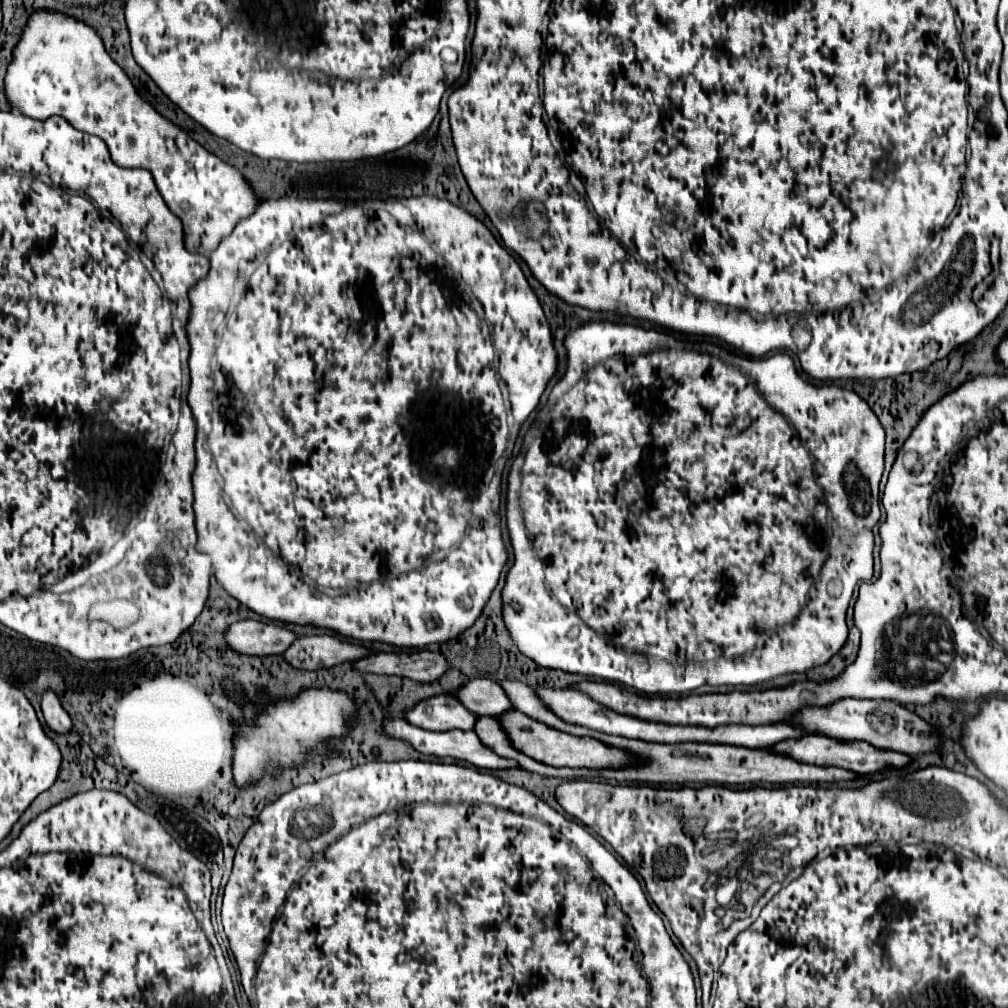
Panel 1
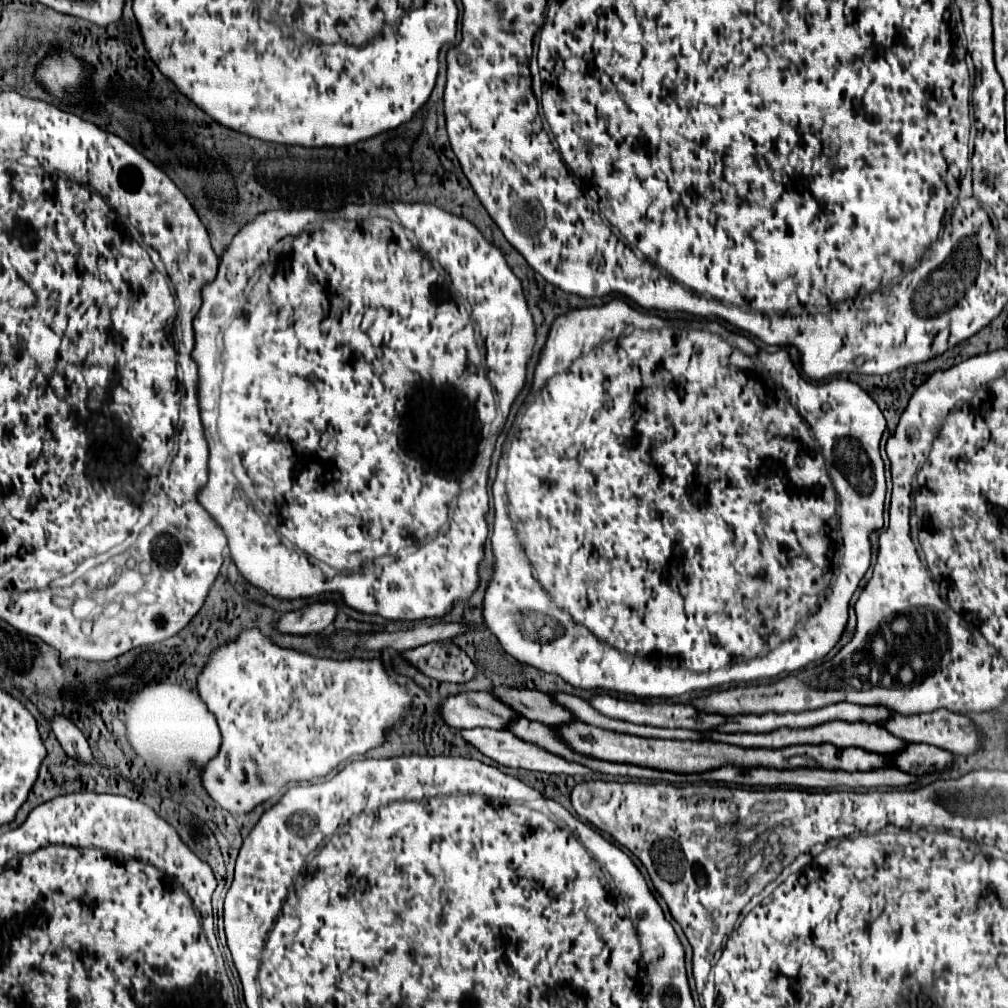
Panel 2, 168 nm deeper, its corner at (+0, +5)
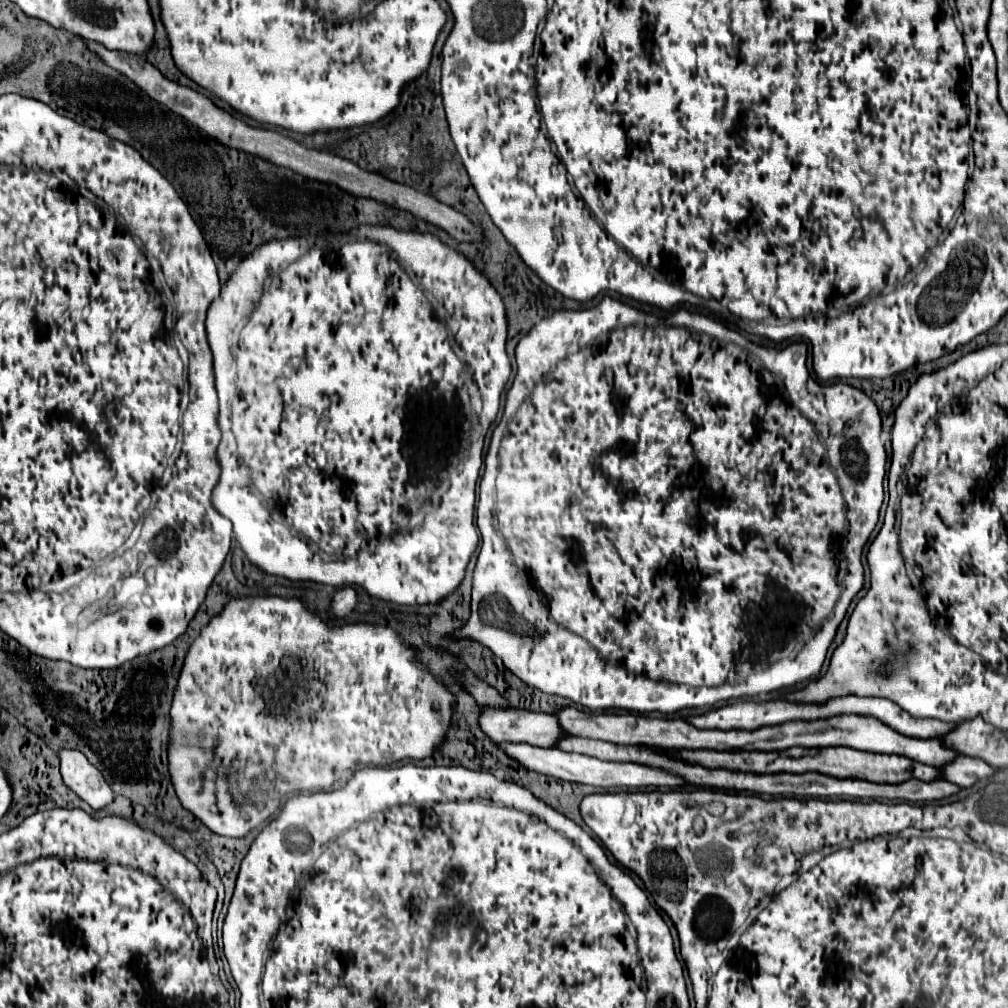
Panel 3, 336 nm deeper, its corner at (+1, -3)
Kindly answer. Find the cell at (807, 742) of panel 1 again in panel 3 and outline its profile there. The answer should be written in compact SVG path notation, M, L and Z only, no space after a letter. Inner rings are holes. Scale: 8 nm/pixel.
M962 754L956 756L952 762L940 766L938 770L944 780L948 780L956 786L964 786L964 788L970 788L976 780L984 780L994 772L994 768L984 764L982 760L962 756Z

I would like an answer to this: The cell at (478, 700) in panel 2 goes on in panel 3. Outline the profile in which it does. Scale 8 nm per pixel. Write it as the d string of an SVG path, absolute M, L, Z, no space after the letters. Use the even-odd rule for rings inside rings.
M482 706L478 726L496 744L526 742L540 748L552 748L556 740L564 736L556 716L510 706L508 708Z

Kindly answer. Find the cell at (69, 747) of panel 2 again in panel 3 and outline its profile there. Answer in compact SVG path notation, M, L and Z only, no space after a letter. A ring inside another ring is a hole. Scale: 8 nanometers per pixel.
M60 750L60 774L64 784L86 800L94 810L112 802L112 790L100 770L96 770L80 750Z

